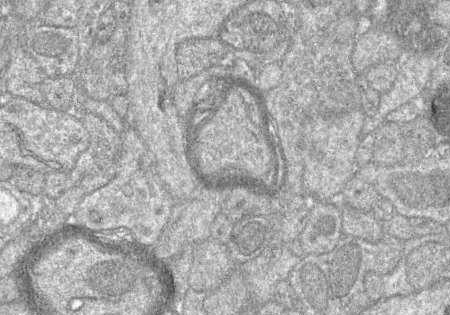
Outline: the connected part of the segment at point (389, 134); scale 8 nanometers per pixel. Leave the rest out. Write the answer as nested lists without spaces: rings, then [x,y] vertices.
[[[385,121],[375,130],[374,138],[372,162],[384,166],[402,162],[404,137],[401,124]]]

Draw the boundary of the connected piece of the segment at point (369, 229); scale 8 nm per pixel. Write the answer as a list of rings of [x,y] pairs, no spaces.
[[[344,204],[341,213],[343,235],[362,238],[372,243],[380,241],[384,236],[382,222],[370,211],[361,211]]]

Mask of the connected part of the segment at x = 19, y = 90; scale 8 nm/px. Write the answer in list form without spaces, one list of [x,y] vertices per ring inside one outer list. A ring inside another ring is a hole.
[[[25,45],[18,46],[4,70],[4,90],[14,97],[23,97],[39,105],[46,105],[41,92],[41,83],[45,78],[45,73]]]

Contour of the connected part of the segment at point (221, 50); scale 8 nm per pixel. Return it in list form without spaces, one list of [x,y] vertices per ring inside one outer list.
[[[218,35],[186,40],[177,48],[176,61],[179,79],[186,80],[214,64],[229,61],[228,47]]]

